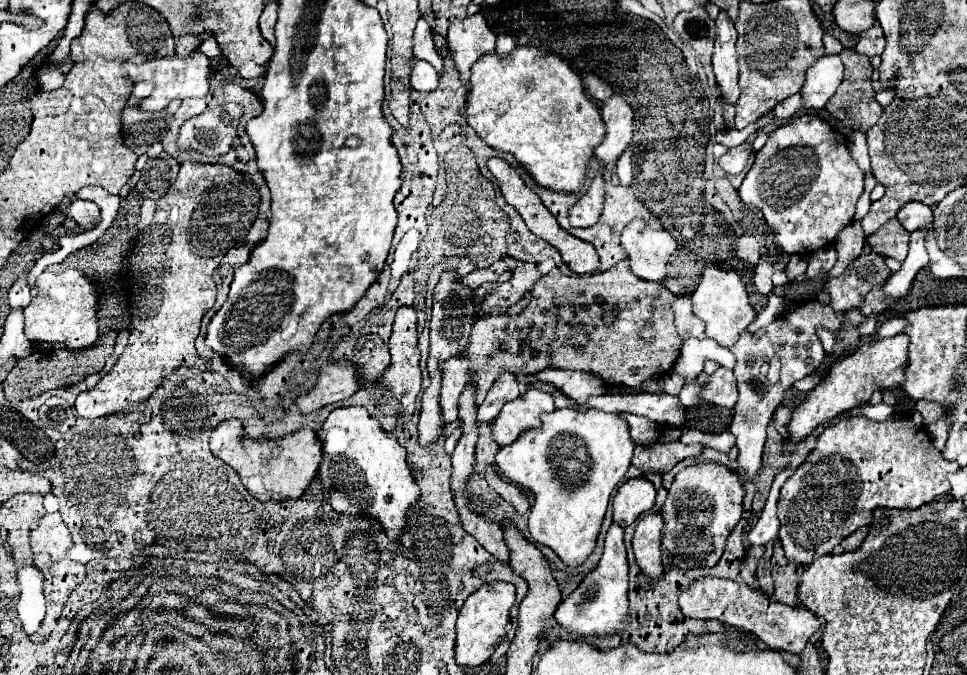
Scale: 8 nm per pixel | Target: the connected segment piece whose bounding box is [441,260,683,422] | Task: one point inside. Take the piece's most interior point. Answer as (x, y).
(613, 324)

